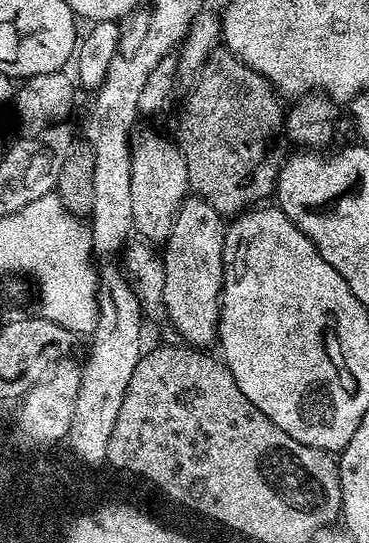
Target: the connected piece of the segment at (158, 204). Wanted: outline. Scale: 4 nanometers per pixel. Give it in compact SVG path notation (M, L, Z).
M134 128L129 136L131 147L131 215L136 236L149 243L164 243L171 235L171 227L175 223L175 215L179 207L190 196L189 180L187 179L187 163L185 156L181 154L181 146L176 140L164 137L153 129Z

